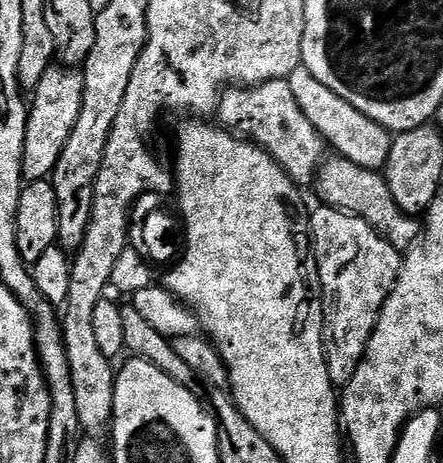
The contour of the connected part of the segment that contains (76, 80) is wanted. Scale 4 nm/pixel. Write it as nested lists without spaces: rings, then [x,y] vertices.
[[[53,66],[42,74],[42,82],[31,93],[28,104],[28,121],[26,122],[26,142],[22,150],[22,174],[25,181],[47,180],[58,166],[58,158],[62,150],[66,150],[66,142],[70,142],[70,133],[78,122],[78,114],[82,114],[82,94],[84,93],[84,74],[72,66]]]

